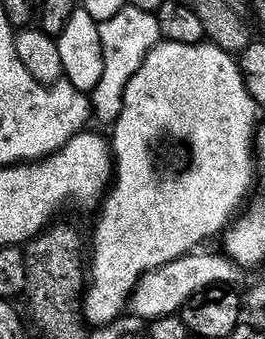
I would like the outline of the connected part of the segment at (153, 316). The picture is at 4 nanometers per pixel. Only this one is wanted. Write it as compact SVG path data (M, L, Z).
M195 251L186 254L185 257L176 259L164 267L154 269L151 273L145 273L138 286L130 296L129 312L138 317L144 323L151 323L160 320L162 317L170 317L174 314L181 314L182 308L191 301L197 293L205 289L215 287L234 287L239 283L239 266L235 265L229 257L218 253L202 253L206 251Z

